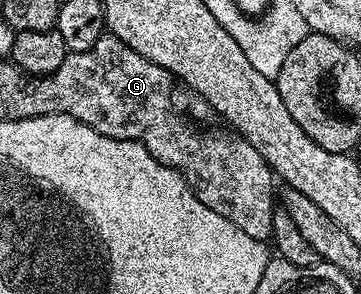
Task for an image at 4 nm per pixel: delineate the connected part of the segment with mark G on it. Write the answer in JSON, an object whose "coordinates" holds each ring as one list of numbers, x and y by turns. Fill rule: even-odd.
{"coordinates":[[106,34,82,52,69,52,65,61,48,76,34,79,21,88,21,100,17,100,25,112,38,112,41,116,70,116,113,140,138,140,160,164,166,164,187,182,187,186,215,214,227,218,239,230,251,238,265,242,273,234,273,180,275,173,244,137,228,127,204,128,189,116,205,112,207,105,193,91,182,86,174,76,121,41,116,34]]}

